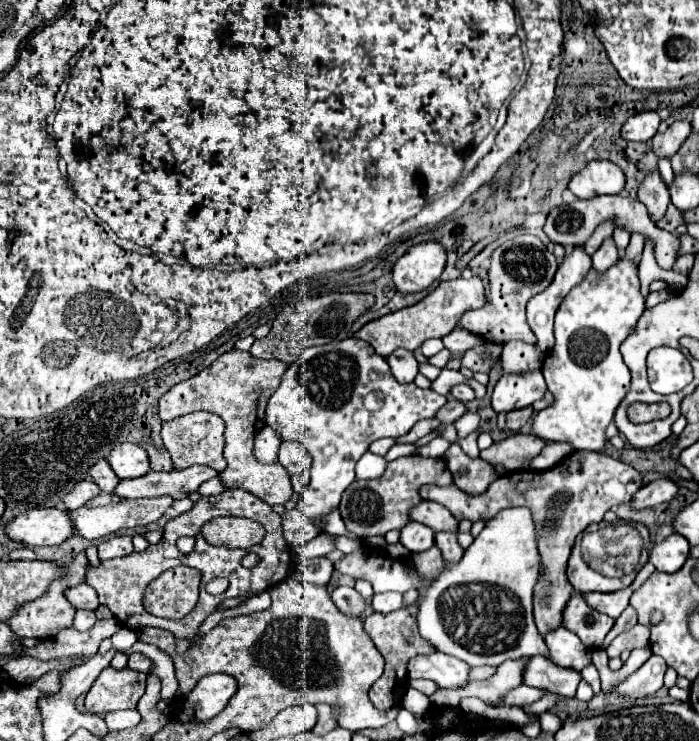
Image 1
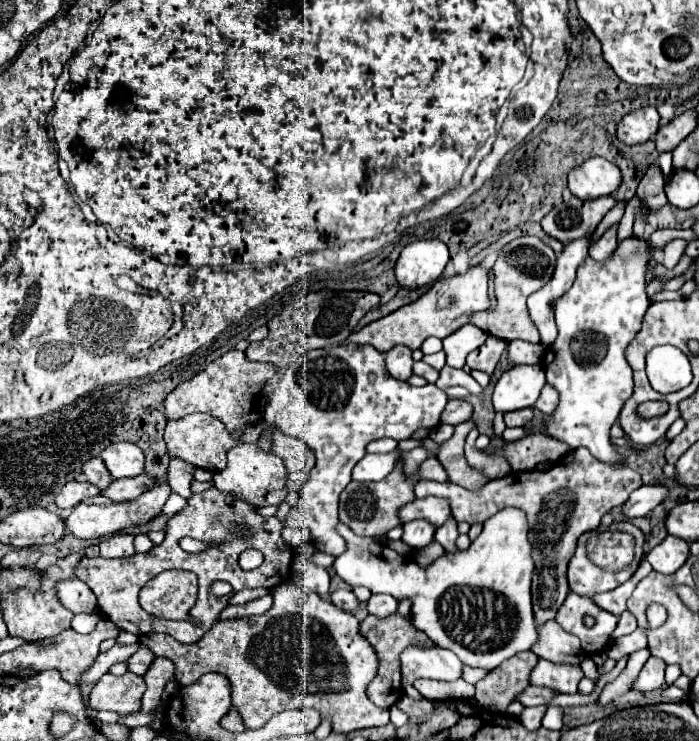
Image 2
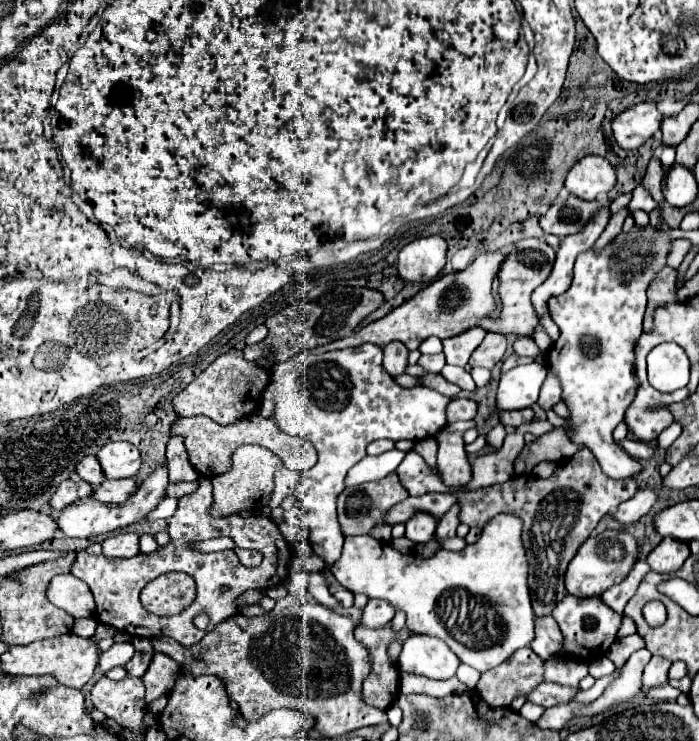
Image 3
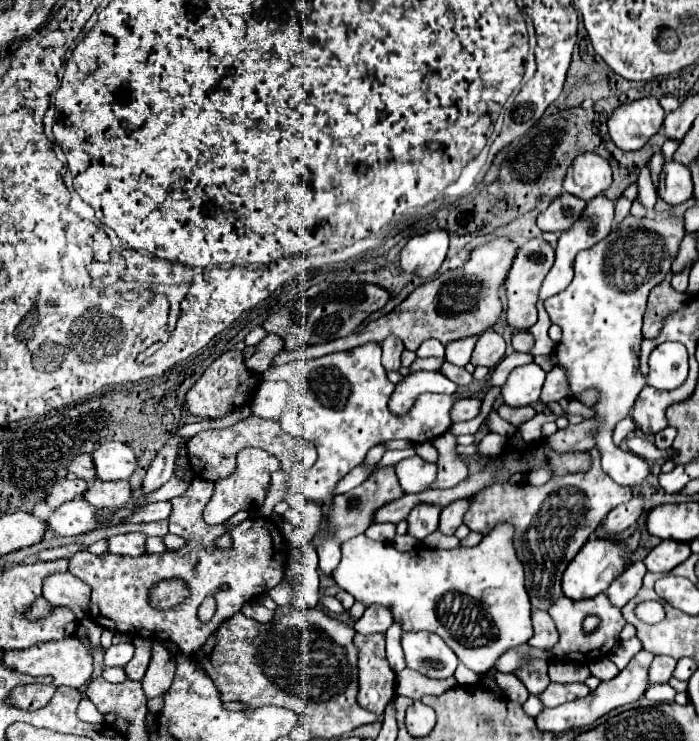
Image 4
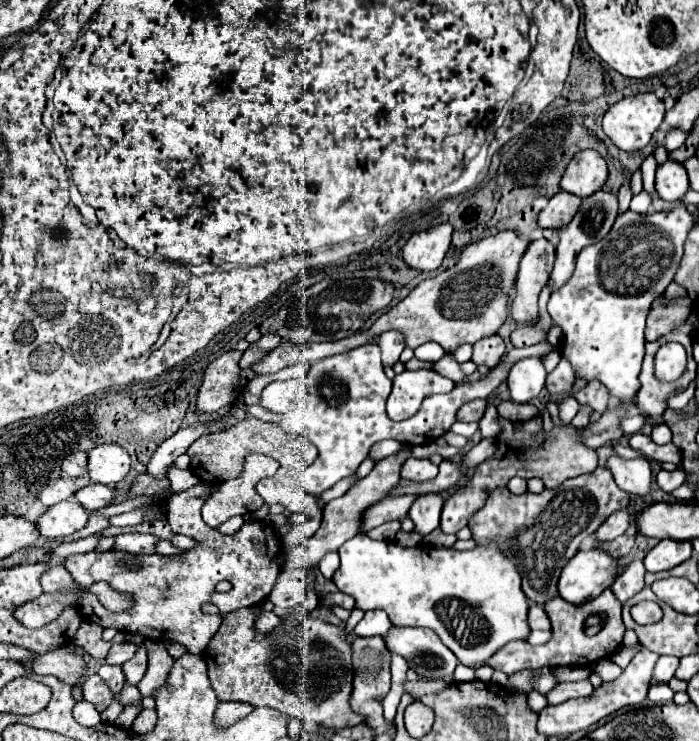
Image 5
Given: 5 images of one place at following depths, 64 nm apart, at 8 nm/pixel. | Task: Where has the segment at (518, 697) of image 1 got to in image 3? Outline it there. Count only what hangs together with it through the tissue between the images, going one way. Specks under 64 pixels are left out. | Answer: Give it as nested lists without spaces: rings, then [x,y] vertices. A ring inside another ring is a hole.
[[[544,682],[544,684],[540,684],[540,688],[536,688],[536,692],[528,694],[528,700],[534,704],[540,704],[544,708],[550,708],[556,704],[570,702],[578,692],[580,692],[580,688],[568,688],[568,686]]]

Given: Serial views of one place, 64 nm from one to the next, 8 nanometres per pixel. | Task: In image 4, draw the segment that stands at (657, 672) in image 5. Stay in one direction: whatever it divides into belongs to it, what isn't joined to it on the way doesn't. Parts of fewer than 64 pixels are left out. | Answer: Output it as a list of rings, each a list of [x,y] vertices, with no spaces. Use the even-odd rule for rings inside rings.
[[[656,656],[650,666],[650,682],[668,682],[676,668],[676,660],[670,656]]]

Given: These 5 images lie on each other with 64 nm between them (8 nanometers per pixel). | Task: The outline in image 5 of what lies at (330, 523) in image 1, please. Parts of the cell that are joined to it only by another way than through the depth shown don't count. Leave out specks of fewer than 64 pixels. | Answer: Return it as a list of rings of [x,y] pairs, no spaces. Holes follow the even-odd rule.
[[[360,534],[344,542],[338,548],[338,554],[342,564],[332,580],[340,592],[350,594],[356,600],[354,608],[364,612],[380,608],[390,616],[392,624],[424,626],[434,630],[464,666],[488,660],[488,656],[512,640],[528,638],[528,598],[520,588],[518,568],[512,560],[502,556],[496,544],[458,552],[454,548],[434,548],[428,544],[404,548],[396,540],[372,540],[366,534]]]

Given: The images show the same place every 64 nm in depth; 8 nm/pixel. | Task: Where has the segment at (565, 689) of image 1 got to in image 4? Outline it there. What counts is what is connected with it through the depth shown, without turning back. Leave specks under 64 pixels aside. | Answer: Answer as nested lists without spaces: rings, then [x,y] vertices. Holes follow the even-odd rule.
[[[550,662],[548,676],[552,682],[584,682],[590,676],[588,666],[576,666],[572,662]]]

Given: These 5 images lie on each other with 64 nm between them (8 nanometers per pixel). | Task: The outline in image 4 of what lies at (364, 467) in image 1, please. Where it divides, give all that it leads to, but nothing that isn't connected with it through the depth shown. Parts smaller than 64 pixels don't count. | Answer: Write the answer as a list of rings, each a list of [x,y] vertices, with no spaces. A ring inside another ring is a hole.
[[[414,446],[405,450],[392,450],[392,452],[386,452],[386,454],[382,456],[382,460],[378,462],[378,466],[376,466],[376,468],[380,468],[380,466],[394,466],[394,464],[398,464],[400,460],[412,457],[416,454],[417,453]],[[362,464],[358,468],[354,468],[352,472],[348,472],[338,484],[336,484],[336,490],[334,490],[334,496],[342,494],[342,492],[348,492],[352,488],[356,488],[358,484],[362,484],[362,480],[366,480],[376,468],[364,468]]]

